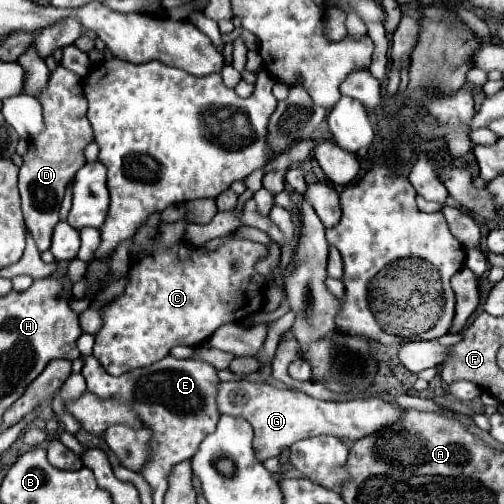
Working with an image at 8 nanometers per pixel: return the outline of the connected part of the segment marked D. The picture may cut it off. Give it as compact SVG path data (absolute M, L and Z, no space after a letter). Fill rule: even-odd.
M58 65L50 71L48 85L36 95L42 105L44 129L38 133L30 145L24 163L20 167L20 197L22 197L22 213L26 219L26 227L32 233L38 251L50 249L54 225L60 221L58 211L64 199L68 183L74 179L76 171L84 167L84 149L94 141L90 121L86 119L86 97L82 91L82 79Z

